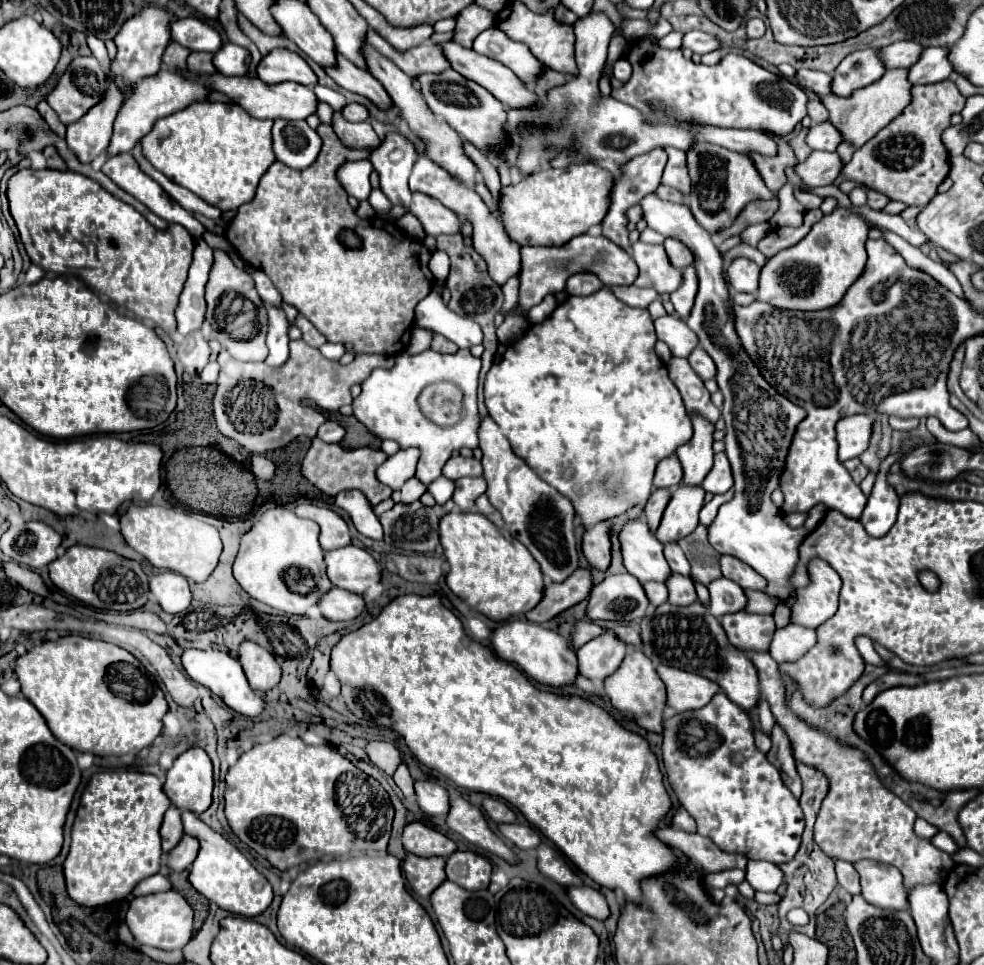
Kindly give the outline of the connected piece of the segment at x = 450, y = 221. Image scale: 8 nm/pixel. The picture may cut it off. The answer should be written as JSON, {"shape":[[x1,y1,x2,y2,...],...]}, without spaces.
{"shape":[[412,193,410,213,416,215,424,223,424,229,428,235,436,237,442,233,460,233,458,215,454,215,454,211,450,211,448,207,438,203,438,199,434,199,434,197,428,197,422,193]]}

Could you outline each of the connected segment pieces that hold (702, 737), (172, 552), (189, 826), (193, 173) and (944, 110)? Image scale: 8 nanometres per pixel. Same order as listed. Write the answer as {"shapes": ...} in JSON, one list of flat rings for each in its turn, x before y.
{"shapes":[[[718,693,708,705,678,713,670,721,664,721,662,735,662,759,670,787,674,789,682,807,698,823,700,835,710,837,724,851,744,853,748,859,786,863,796,855,800,835,804,831,802,809,782,783,778,769,766,759,764,753,758,751,754,743,754,723,746,711,742,711,742,707,734,705,724,693]],[[130,505,126,515,120,517,120,523,126,543,158,569,168,569,196,583,204,583,220,561,222,541,218,531,200,521,192,511,160,505]],[[182,811,182,823,184,823,184,833,190,833,190,835,198,837,198,841,200,841,200,851,190,869,190,877,188,877,192,887,200,895,204,895,212,903,216,903,220,909,226,909,234,915,256,917,256,915,264,913,274,899,268,879,262,873,258,873,250,865,250,861,230,841,226,841,220,833,212,831,194,813]],[[212,101,192,103,190,107,178,113,158,119,156,127,148,135,144,135,142,155,152,163,154,169,164,173,170,181,186,187,188,191,192,191,212,207,218,207,220,211,238,209,240,205,248,203,254,197,260,177,274,163,272,121,254,119,234,103,212,103]],[[952,79,932,85,914,85,910,97,912,99,902,115,890,121,878,135,874,135,874,139,852,155,852,161,844,167,844,177,864,183,868,189,882,191,884,195,890,195,892,201,902,201,908,207,926,207,950,171,950,157,940,135,950,127,952,113,964,109,966,99]]]}

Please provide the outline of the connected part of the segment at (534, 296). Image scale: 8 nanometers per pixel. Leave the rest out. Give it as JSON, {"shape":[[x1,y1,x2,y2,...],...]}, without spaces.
{"shape":[[588,233,570,239,562,247,522,247,522,267,520,267,520,307,526,313,530,307,538,305,548,293,564,291,566,281,576,273,594,273,604,285,634,285,638,277,638,267,634,259,616,243,606,237,592,237]]}

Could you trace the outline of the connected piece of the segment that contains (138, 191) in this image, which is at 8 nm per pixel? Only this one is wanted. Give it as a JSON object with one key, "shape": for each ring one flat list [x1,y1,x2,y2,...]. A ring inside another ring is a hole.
{"shape":[[122,153,122,155,116,155,116,157,114,157,114,159,108,159,108,161,102,165,102,173,106,173,120,189,124,189,126,193,134,195,140,203,144,203,152,213,156,213,156,215,162,217,164,221,168,221,168,223,178,223,178,225,186,227,188,233,190,233,194,239,202,239,206,227,204,227,190,211,182,209,174,199,170,199,154,179,150,179,146,173,142,173,140,167,138,167,138,163,136,163,136,159,134,159,132,155],[116,157,120,157,120,159,116,159],[124,157,126,157,126,159,124,159]]}

